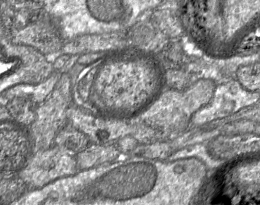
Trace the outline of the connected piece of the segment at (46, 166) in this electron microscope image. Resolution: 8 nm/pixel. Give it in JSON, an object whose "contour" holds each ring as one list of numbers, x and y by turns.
{"contour":[[55,145,38,150,18,176,28,189,41,188,58,178,75,175,79,171,76,154]]}

